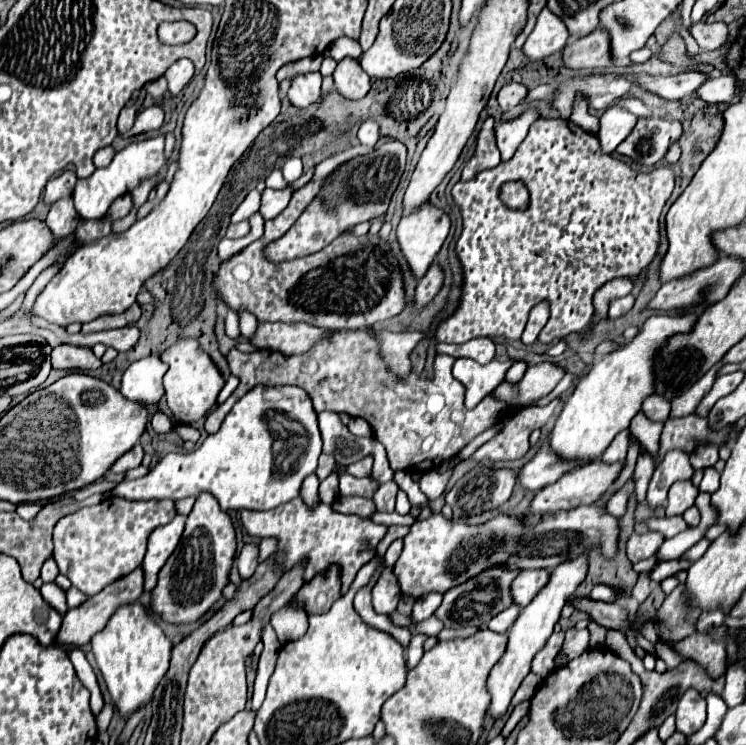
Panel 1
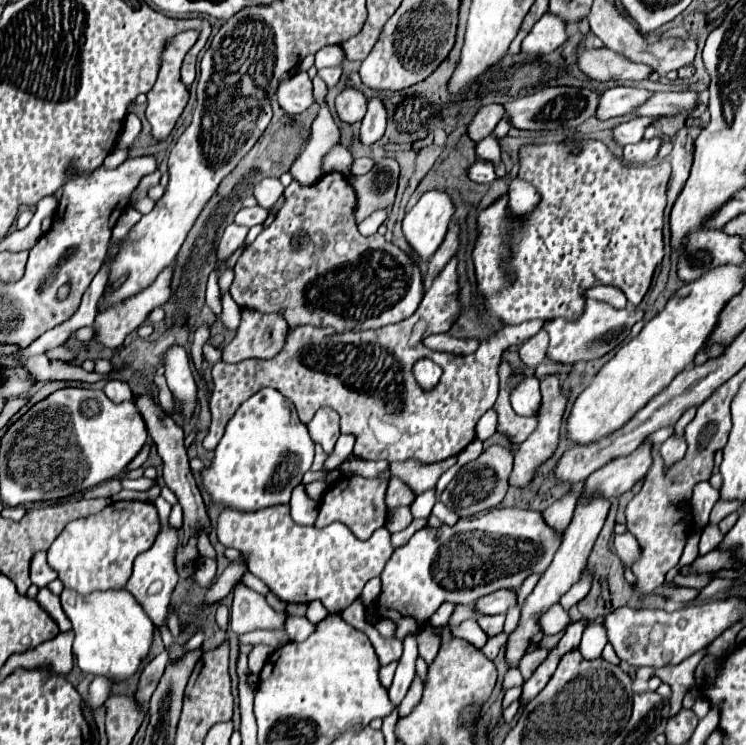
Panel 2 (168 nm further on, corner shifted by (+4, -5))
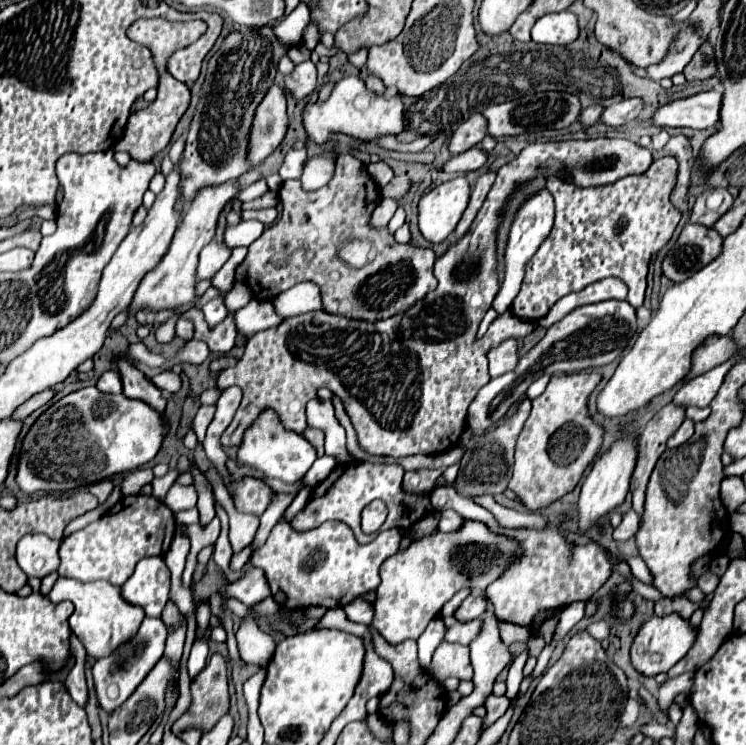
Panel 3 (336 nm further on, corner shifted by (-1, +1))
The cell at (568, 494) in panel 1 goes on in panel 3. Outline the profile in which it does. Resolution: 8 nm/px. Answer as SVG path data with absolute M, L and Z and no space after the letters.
M675 403L665 405L659 409L653 419L645 425L641 437L639 437L639 459L631 477L631 493L633 493L633 509L643 515L643 503L645 503L645 489L649 475L665 451L667 439L679 429L679 425L685 421L685 407L679 407Z

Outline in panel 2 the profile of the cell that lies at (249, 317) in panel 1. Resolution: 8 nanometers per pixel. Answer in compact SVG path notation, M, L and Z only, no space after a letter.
M226 291L226 293L222 295L221 304L222 314L220 320L228 329L236 331L240 324L242 309L233 300L229 291Z

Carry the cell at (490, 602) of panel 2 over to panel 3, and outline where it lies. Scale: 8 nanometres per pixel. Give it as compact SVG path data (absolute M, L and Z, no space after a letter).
M469 595L463 603L461 603L461 607L455 611L455 619L457 621L473 621L473 619L479 619L481 617L481 613L483 613L483 609L485 609L485 605L487 605L487 599L483 597L483 595Z

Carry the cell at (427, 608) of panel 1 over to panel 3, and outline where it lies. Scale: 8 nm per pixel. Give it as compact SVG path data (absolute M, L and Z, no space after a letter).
M461 589L459 593L455 593L455 597L451 597L445 605L443 605L441 616L442 617L451 617L455 613L455 609L461 605L461 601L471 593L471 589Z

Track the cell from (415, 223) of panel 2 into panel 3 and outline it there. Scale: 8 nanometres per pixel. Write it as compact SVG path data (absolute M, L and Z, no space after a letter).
M465 177L451 179L431 189L419 201L419 229L431 243L441 243L457 227L467 209L471 185Z

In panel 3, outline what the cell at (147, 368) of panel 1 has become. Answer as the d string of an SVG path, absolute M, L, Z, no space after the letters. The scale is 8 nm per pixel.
M109 369L109 371L105 371L105 373L99 377L97 389L99 389L101 393L121 393L121 391L123 391L123 387L121 387L121 377L115 375L113 369Z

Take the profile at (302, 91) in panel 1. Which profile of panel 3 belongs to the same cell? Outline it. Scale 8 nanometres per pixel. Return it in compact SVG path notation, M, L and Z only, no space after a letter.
M313 61L295 65L295 69L285 75L285 87L293 93L295 99L305 99L311 95L317 87L317 69Z

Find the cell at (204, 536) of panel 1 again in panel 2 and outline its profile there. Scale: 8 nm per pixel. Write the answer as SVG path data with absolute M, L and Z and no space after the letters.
M140 395L136 399L136 405L138 405L138 409L140 409L140 413L142 413L144 421L146 421L146 427L148 427L148 433L150 433L152 441L158 447L158 455L164 461L164 475L162 477L164 477L166 485L178 497L178 503L182 505L182 511L184 511L184 525L182 525L184 541L182 543L188 543L190 537L198 537L198 533L202 529L206 533L210 533L210 517L208 517L202 493L200 493L200 489L196 485L196 479L194 479L194 475L190 471L190 465L188 465L188 455L186 455L186 447L184 447L184 431L182 431L182 427L172 417L168 417L162 409L158 409L148 395Z

